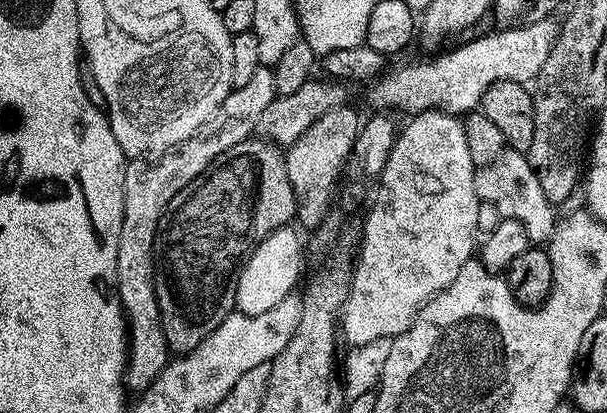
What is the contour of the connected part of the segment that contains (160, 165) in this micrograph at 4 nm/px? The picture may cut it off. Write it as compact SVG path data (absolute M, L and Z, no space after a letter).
M261 65L255 72L255 76L251 76L250 82L242 86L234 86L230 90L229 95L223 100L223 104L213 113L213 117L204 126L197 129L190 138L183 140L159 158L152 160L134 158L125 163L123 228L119 232L119 248L117 249L117 295L121 301L121 311L125 313L129 335L129 357L125 364L125 385L130 391L142 392L148 389L149 385L159 376L159 372L163 372L165 365L171 361L169 341L161 327L159 300L155 296L157 276L153 256L153 245L157 243L157 229L162 216L167 212L167 204L171 204L171 200L175 200L175 196L179 192L183 192L183 188L187 188L187 184L191 184L191 180L195 180L195 176L202 174L215 159L223 156L223 152L235 148L235 144L254 137L259 124L259 116L263 116L267 104L271 104L271 100L277 95L273 70Z

